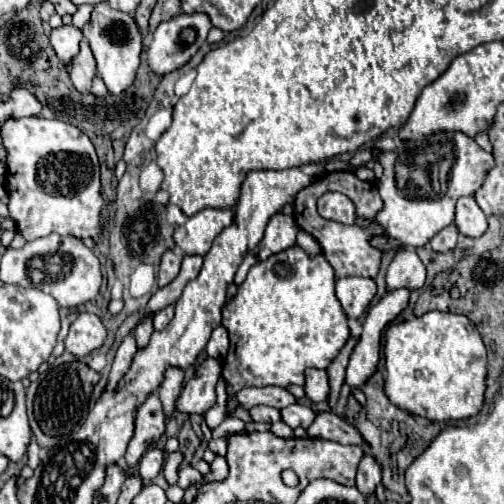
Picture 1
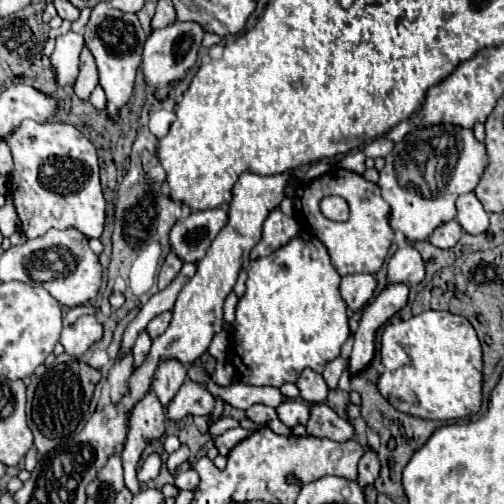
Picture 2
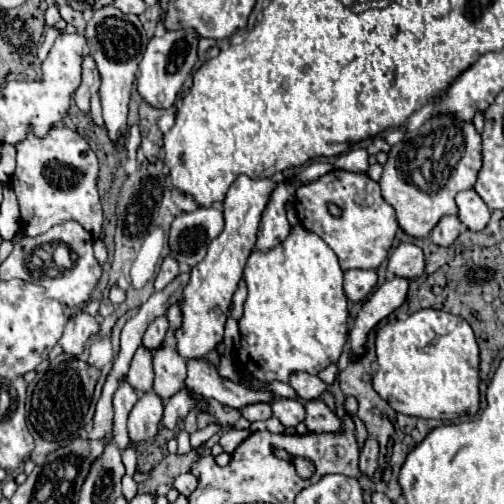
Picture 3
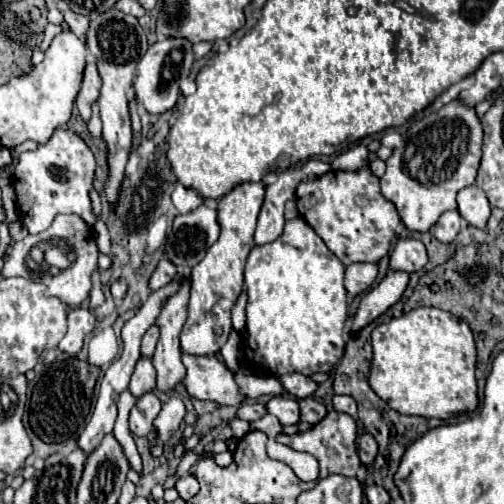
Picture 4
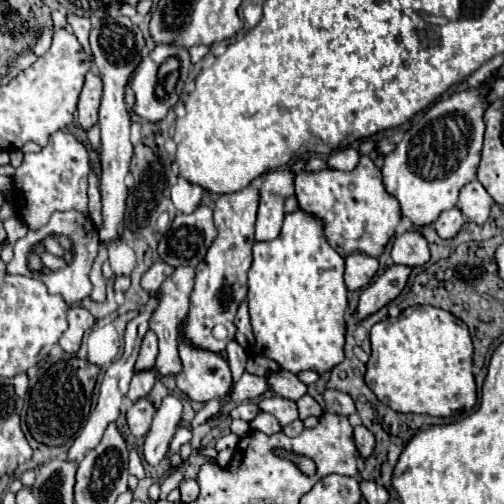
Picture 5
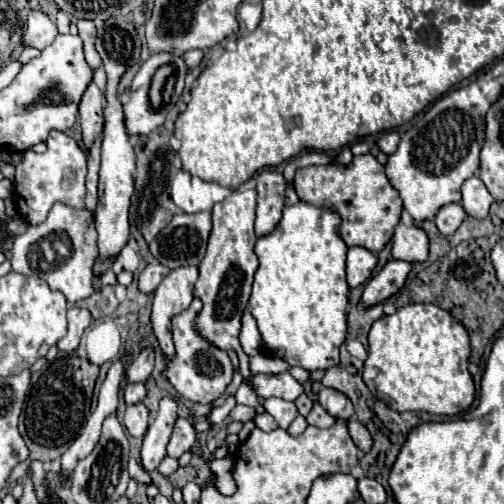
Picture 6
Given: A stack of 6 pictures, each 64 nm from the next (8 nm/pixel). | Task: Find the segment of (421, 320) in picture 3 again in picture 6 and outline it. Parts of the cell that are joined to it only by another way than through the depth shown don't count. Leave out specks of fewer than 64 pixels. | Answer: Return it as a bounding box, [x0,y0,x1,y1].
[362,304,476,416]

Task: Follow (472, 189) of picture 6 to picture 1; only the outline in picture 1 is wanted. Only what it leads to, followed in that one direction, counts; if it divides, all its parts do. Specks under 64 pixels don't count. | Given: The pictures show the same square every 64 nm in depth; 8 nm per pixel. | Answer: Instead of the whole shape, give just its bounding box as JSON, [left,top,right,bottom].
[454,196,488,238]

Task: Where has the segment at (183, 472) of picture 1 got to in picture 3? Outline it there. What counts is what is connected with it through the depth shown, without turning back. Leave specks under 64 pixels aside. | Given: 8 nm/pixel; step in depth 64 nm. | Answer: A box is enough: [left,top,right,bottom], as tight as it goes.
[174,472,198,496]

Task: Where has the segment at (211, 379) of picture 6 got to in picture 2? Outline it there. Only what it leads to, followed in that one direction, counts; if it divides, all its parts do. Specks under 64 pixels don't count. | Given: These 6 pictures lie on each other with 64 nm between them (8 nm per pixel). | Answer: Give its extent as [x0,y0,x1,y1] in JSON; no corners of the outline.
[188,366,288,410]

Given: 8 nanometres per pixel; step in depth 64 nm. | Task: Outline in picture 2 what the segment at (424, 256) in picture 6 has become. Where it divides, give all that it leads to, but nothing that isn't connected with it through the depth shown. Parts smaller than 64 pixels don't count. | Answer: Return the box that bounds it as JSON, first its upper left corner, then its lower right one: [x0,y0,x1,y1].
[388,246,424,286]

